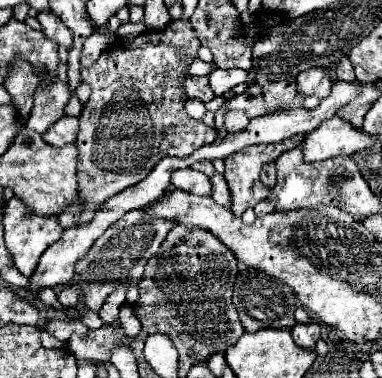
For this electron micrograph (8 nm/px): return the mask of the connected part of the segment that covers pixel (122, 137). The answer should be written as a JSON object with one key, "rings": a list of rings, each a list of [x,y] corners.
{"rings":[[[170,21],[164,29],[144,31],[134,39],[118,39],[102,51],[98,61],[82,69],[82,83],[92,87],[92,95],[80,115],[80,133],[76,139],[78,147],[78,189],[82,201],[104,203],[108,197],[124,191],[126,187],[142,181],[162,157],[188,157],[194,149],[212,143],[216,129],[188,117],[184,111],[182,81],[186,75],[186,63],[192,61],[200,47],[190,21]]]}

